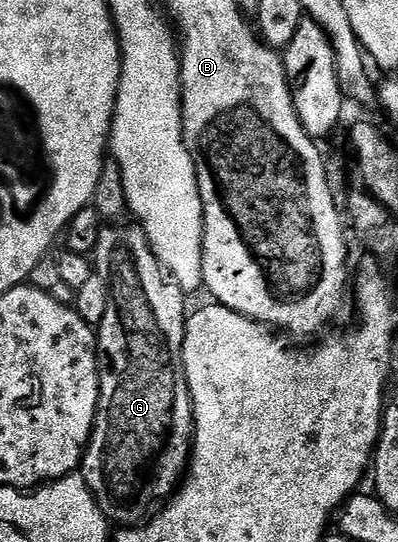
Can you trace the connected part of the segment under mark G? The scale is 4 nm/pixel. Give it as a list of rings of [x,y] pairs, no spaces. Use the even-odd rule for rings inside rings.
[[[115,225],[115,227],[108,230],[106,233],[100,235],[99,240],[97,241],[97,245],[95,246],[95,250],[93,252],[93,267],[98,274],[102,275],[104,279],[107,280],[107,288],[109,289],[109,293],[111,294],[111,300],[109,301],[109,309],[105,311],[105,317],[102,321],[99,322],[99,326],[97,328],[97,350],[99,353],[99,400],[97,401],[97,415],[95,417],[95,424],[93,425],[93,433],[91,434],[91,440],[89,441],[89,445],[85,449],[85,453],[83,454],[83,461],[81,464],[81,474],[83,480],[87,482],[87,487],[90,489],[92,495],[94,495],[95,500],[97,501],[97,505],[103,511],[103,515],[106,519],[108,519],[112,524],[115,525],[138,525],[144,520],[148,518],[158,508],[160,505],[167,502],[168,499],[171,498],[172,495],[175,494],[179,489],[179,484],[183,482],[185,478],[185,472],[189,466],[189,460],[191,458],[191,453],[193,450],[193,432],[195,430],[195,414],[191,412],[191,390],[187,387],[187,378],[185,377],[185,373],[183,372],[183,337],[185,335],[185,329],[187,328],[187,321],[189,318],[189,306],[187,307],[187,299],[188,296],[182,291],[180,287],[175,284],[174,279],[171,278],[170,275],[167,274],[166,271],[163,270],[161,264],[159,264],[159,258],[153,253],[153,249],[149,245],[149,241],[147,240],[147,234],[143,232],[142,227],[138,225],[132,225],[132,227],[119,227],[123,225]]]

